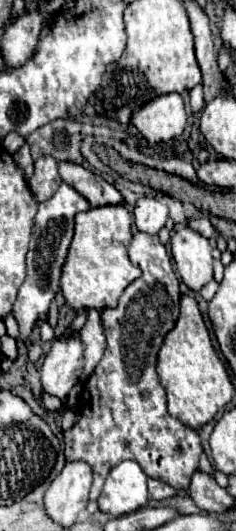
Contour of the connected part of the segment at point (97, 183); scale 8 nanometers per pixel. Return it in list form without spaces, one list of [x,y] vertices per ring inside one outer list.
[[[60,162],[58,168],[60,168],[62,180],[68,186],[72,186],[74,190],[78,190],[90,202],[92,208],[124,204],[124,198],[116,190],[116,186],[108,184],[102,176],[96,176],[94,172],[86,170],[84,166],[70,164],[70,162]]]

